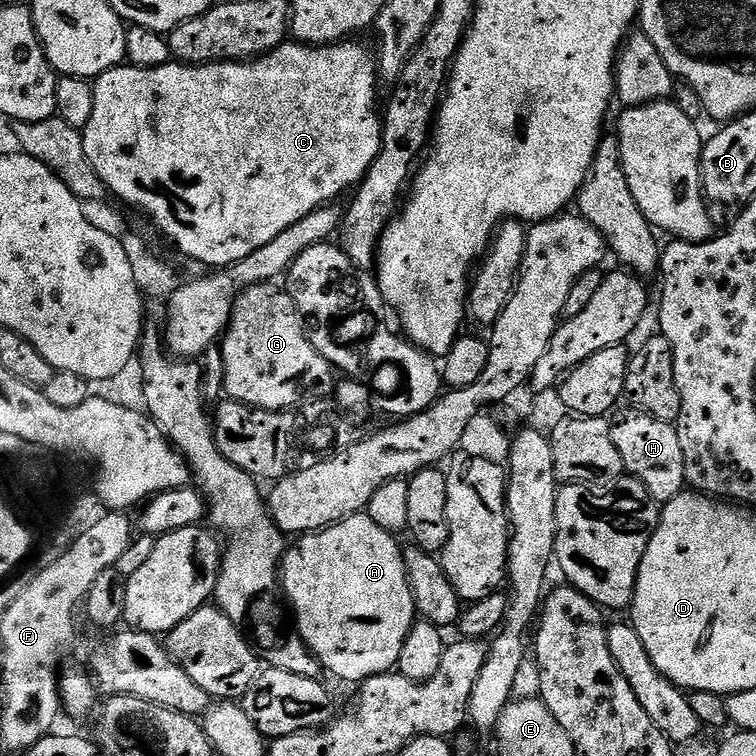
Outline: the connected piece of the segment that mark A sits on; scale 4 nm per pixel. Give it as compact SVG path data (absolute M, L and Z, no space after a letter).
M357 514L348 516L345 520L339 520L336 524L331 524L329 528L325 528L322 532L301 535L297 540L300 541L293 548L291 545L284 554L282 561L282 592L290 605L296 631L300 633L300 637L304 639L306 646L312 652L312 655L316 657L317 662L320 663L321 669L327 675L329 672L330 675L337 676L340 680L356 680L355 682L363 682L372 676L393 671L400 663L402 646L410 634L412 625L418 619L414 594L410 590L408 571L404 565L404 553L401 545L398 546L392 541L395 540L393 533L382 530L382 526L378 526L366 514Z

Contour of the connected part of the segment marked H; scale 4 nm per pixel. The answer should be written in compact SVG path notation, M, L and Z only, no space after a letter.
M631 406L621 407L610 423L614 446L618 446L618 454L622 454L625 473L642 482L657 504L663 506L685 491L686 458L682 458L682 442L678 442L676 424L667 424Z

